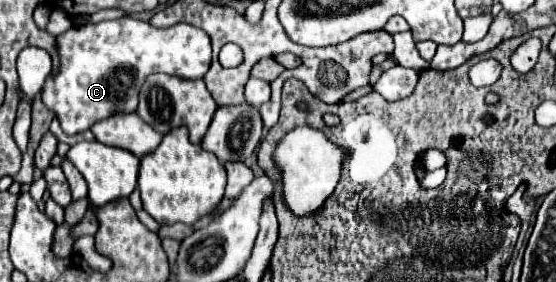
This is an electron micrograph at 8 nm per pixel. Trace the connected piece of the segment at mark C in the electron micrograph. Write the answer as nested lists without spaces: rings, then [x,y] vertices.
[[[123,16],[119,20],[73,26],[63,32],[57,36],[57,56],[59,70],[47,76],[41,98],[59,118],[63,132],[73,136],[117,112],[135,112],[139,90],[153,72],[203,78],[211,66],[211,40],[203,30],[189,24],[155,28],[147,20]]]

